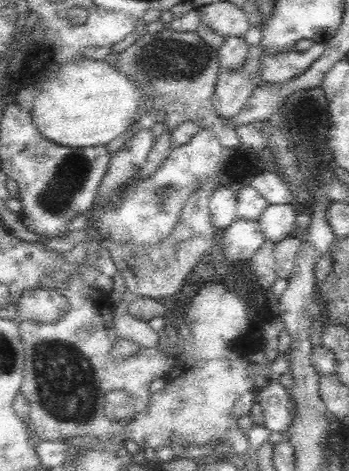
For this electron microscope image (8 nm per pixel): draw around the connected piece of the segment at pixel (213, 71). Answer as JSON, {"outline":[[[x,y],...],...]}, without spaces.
{"outline":[[[165,26],[162,32],[142,34],[120,54],[120,62],[114,67],[124,76],[130,76],[136,85],[140,112],[164,114],[165,132],[170,133],[189,120],[200,129],[210,128],[225,152],[243,148],[236,128],[213,111],[211,98],[221,71],[218,51],[207,46],[196,32],[174,31]]]}

